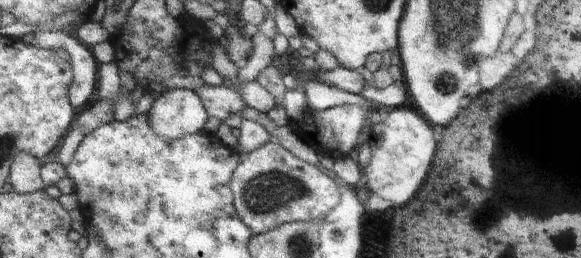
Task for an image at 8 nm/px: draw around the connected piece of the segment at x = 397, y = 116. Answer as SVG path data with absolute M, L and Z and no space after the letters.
M395 108L382 122L373 124L370 132L370 159L367 166L364 167L366 174L366 184L369 190L376 195L385 198L392 202L394 206L405 206L409 204L409 200L413 198L415 190L421 188L421 184L425 182L429 168L433 164L433 156L437 150L437 142L433 138L433 128L429 126L429 122L416 110L409 110L409 108Z

